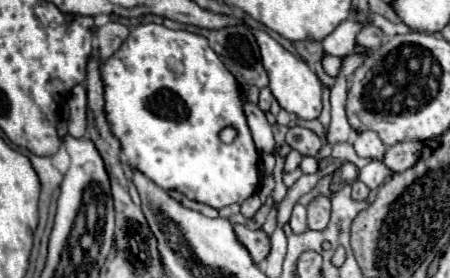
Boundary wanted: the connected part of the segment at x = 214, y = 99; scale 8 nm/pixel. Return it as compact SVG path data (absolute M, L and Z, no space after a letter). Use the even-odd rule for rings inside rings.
M140 24L102 64L102 82L106 120L110 120L110 128L114 128L114 136L118 136L118 142L122 144L124 158L162 190L178 190L216 210L230 204L242 204L258 190L260 154L242 112L238 82L224 68L206 38L186 30L170 30L164 24ZM228 124L236 124L238 128L238 136L232 144L224 144L218 138L218 132Z

